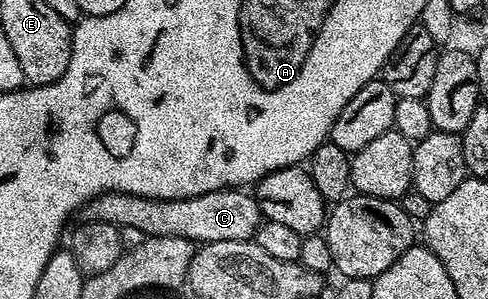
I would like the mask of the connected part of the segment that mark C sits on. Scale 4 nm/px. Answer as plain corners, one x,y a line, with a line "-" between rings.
220,188
211,194
199,194
186,200
148,200
126,192
105,192
96,200
89,200
75,213
83,224
116,224
118,228
135,226
146,236
174,236
187,238
198,245
211,242
239,242
253,240
263,217
256,195
240,188

